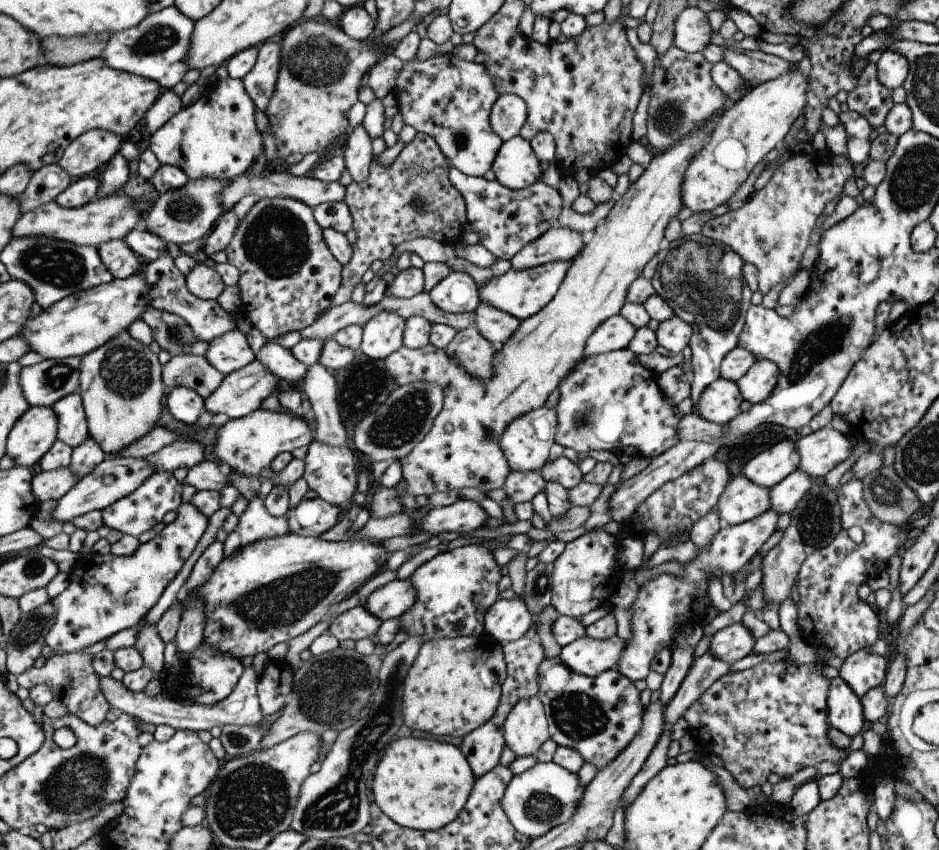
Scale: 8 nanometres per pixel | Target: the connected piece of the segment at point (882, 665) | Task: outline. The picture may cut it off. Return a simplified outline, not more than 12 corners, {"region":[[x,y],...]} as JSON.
{"region":[[863,647],[838,676],[859,697],[884,680],[889,658]]}

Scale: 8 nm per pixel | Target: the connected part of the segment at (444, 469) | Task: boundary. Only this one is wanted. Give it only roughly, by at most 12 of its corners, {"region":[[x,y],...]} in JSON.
{"region":[[429,342],[382,361],[444,394],[399,460],[414,497],[502,488],[510,468],[476,413],[483,382]]}

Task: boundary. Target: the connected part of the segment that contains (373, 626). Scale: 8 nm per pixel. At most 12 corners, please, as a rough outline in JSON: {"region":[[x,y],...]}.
{"region":[[357,605],[338,613],[327,632],[338,641],[376,636],[382,621]]}

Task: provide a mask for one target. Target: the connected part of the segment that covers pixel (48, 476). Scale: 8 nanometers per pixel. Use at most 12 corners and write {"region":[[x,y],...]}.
{"region":[[68,467],[40,471],[30,482],[42,503],[58,501],[78,481]]}

